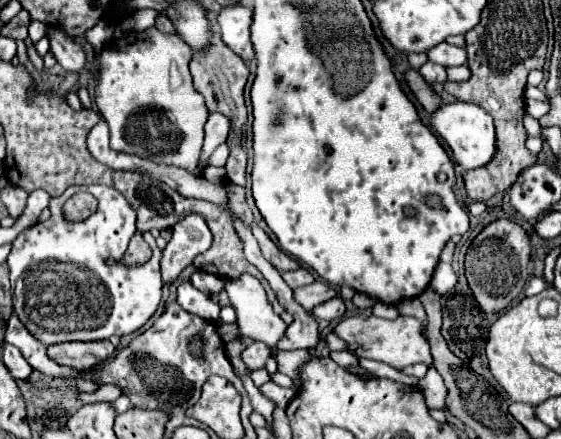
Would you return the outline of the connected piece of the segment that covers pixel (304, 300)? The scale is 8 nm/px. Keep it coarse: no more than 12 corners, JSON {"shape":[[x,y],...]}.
{"shape":[[322,280],[294,290],[296,302],[310,312],[334,298],[336,290]]}

